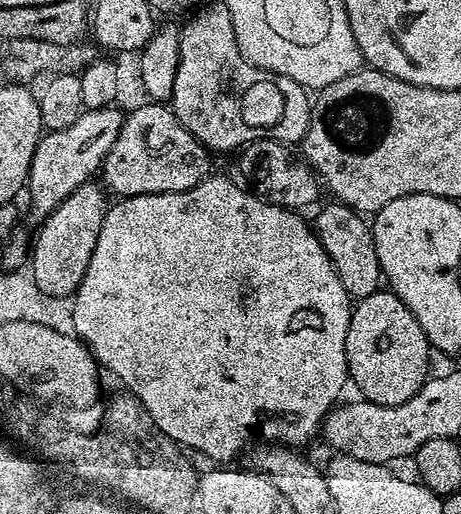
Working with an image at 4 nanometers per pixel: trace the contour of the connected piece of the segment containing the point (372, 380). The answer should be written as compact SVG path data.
M380 288L372 296L364 296L353 303L346 337L346 369L349 381L358 385L358 390L362 393L359 395L365 401L381 406L395 406L412 400L412 396L416 396L426 379L431 377L430 354L432 355L432 347L424 336L424 328L420 328L416 316L408 312L404 300L396 297L393 290Z

